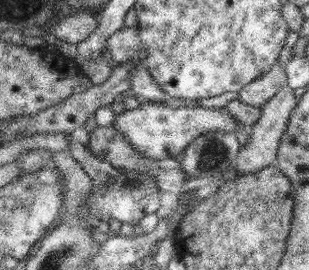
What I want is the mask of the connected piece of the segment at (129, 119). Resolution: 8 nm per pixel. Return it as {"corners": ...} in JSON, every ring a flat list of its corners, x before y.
{"corners":[[143,101,137,109,116,114,115,126,139,152,154,160,180,158,184,149,198,136,208,131,235,134,238,126,225,108,179,107,169,108,163,103]]}

